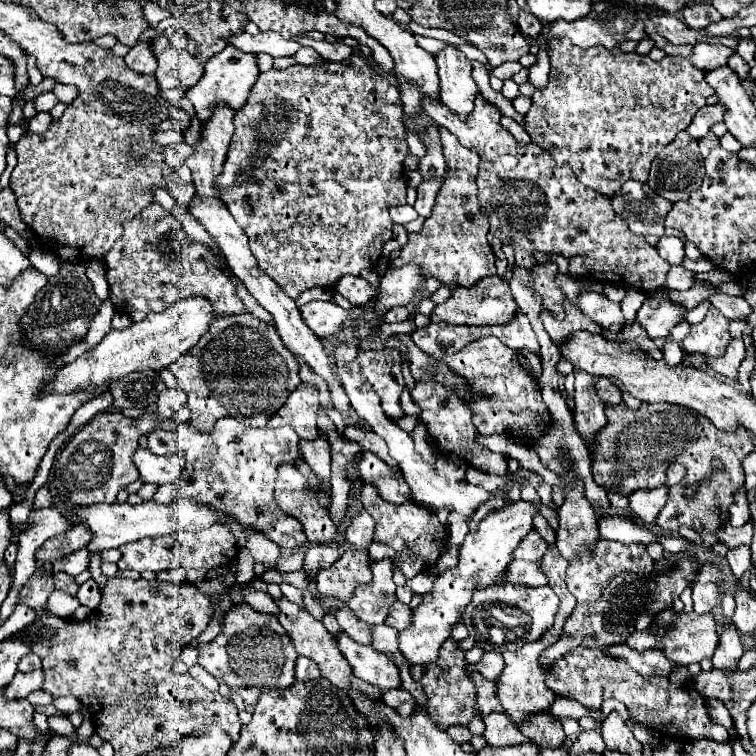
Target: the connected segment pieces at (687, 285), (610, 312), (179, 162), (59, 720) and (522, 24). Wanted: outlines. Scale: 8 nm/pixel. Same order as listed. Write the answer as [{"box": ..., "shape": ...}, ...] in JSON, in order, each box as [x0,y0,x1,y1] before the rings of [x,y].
[{"box":[668,265,696,291],"shape":[[[674,265],[670,267],[668,271],[668,287],[670,289],[678,289],[678,291],[686,291],[686,289],[692,289],[696,285],[696,275],[680,265]]]},{"box":[578,291,626,333],"shape":[[[584,291],[584,293],[578,295],[578,305],[580,305],[580,311],[586,317],[590,317],[592,321],[596,321],[598,325],[602,325],[602,327],[606,327],[610,331],[618,333],[626,325],[620,305],[610,301],[604,295],[598,295],[598,293],[592,293],[592,291]]]},{"box":[164,143,194,183],"shape":[[[182,143],[182,145],[168,145],[168,149],[164,153],[164,161],[172,169],[176,169],[186,183],[192,183],[190,169],[186,167],[186,157],[190,157],[190,153],[194,153],[194,149],[190,145],[186,145],[186,143]]]},{"box":[48,715,74,733],"shape":[[[54,715],[54,717],[48,717],[48,725],[50,729],[58,731],[58,733],[74,733],[74,727],[72,723],[68,721],[68,717],[60,717],[60,715]]]},{"box":[518,11,542,39],"shape":[[[522,11],[522,13],[520,13],[520,17],[518,17],[518,27],[520,27],[520,31],[522,31],[524,35],[528,35],[530,39],[536,39],[538,33],[542,31],[542,23],[540,23],[532,13],[528,13],[528,11]]]}]

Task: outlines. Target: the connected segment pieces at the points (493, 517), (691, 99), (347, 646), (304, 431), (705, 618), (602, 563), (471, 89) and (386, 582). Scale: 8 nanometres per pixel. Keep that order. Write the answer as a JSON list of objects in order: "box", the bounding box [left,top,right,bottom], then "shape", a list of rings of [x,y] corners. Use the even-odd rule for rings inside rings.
[{"box":[398,501,538,663],"shape":[[[516,501],[508,507],[488,513],[486,519],[480,521],[474,533],[466,535],[466,541],[460,547],[460,559],[456,567],[446,569],[436,577],[434,589],[424,595],[424,601],[412,611],[412,625],[406,631],[398,633],[400,651],[410,663],[430,663],[438,657],[438,649],[450,637],[452,627],[462,621],[462,613],[472,599],[472,593],[478,587],[500,585],[506,581],[506,565],[510,565],[512,551],[516,545],[528,535],[532,529],[532,517],[538,509],[526,501]]]},{"box":[524,37,714,197],"shape":[[[566,37],[548,39],[548,55],[548,83],[544,89],[534,91],[532,109],[524,117],[524,127],[532,143],[554,155],[558,165],[568,163],[582,185],[608,197],[616,195],[628,179],[646,183],[654,157],[674,141],[676,133],[690,125],[694,113],[706,105],[706,97],[714,95],[714,89],[706,85],[706,71],[686,59],[666,55],[662,61],[652,61],[648,55],[638,55],[636,51],[624,53],[620,47],[606,49],[602,45],[584,49],[572,45]]]},{"box":[338,633,400,691],"shape":[[[342,633],[338,639],[342,655],[354,669],[354,675],[366,683],[374,683],[382,691],[400,687],[398,667],[390,657],[372,649],[372,645],[360,645],[350,635]]]},{"box":[270,383,320,439],"shape":[[[302,383],[278,409],[274,419],[270,421],[270,427],[276,429],[280,425],[292,425],[296,433],[302,439],[316,439],[318,437],[318,425],[316,425],[316,413],[320,409],[318,391],[312,385]]]},{"box":[626,609,718,665],"shape":[[[666,609],[658,615],[654,623],[656,623],[654,633],[650,629],[646,629],[646,633],[644,631],[634,633],[628,637],[626,645],[638,653],[648,651],[648,649],[660,649],[664,657],[668,657],[672,663],[678,663],[678,665],[690,665],[694,661],[702,661],[704,657],[712,657],[718,645],[718,621],[712,613],[698,615],[698,613],[676,613],[672,609]],[[658,643],[662,647],[656,647]]]},{"box":[566,539,654,603],"shape":[[[600,539],[596,543],[594,549],[594,557],[580,557],[574,563],[570,563],[568,571],[566,571],[566,585],[570,589],[570,593],[576,597],[578,603],[584,601],[596,601],[600,597],[600,591],[606,587],[606,581],[612,577],[612,573],[620,573],[620,571],[638,571],[644,575],[650,575],[654,569],[654,561],[652,557],[646,553],[644,545],[622,545],[618,541],[606,541]]]},{"box":[436,47,480,121],"shape":[[[446,47],[436,55],[436,63],[442,87],[442,103],[452,113],[462,117],[462,121],[466,121],[474,109],[474,99],[480,93],[478,85],[472,79],[470,61],[458,49]]]},{"box":[348,559,396,625],"shape":[[[388,559],[374,561],[370,565],[374,581],[368,585],[360,585],[354,593],[354,597],[348,601],[348,607],[366,623],[378,625],[384,623],[390,605],[396,601],[394,595],[394,581],[392,581],[392,563]]]}]

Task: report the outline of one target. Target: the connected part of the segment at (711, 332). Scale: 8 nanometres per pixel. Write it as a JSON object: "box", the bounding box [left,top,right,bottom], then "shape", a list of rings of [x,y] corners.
{"box":[680,309,732,357],"shape":[[[710,309],[706,319],[698,325],[692,325],[690,335],[680,343],[684,353],[702,353],[721,357],[726,353],[732,337],[729,333],[729,321],[718,309]]]}

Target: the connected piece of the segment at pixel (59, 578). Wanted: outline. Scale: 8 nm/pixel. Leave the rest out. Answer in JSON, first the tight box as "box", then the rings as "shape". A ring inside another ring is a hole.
{"box":[54,573,78,595],"shape":[[[54,573],[54,585],[56,585],[56,589],[66,591],[70,595],[76,595],[76,591],[78,591],[78,583],[74,581],[74,577],[70,577],[66,573]]]}

